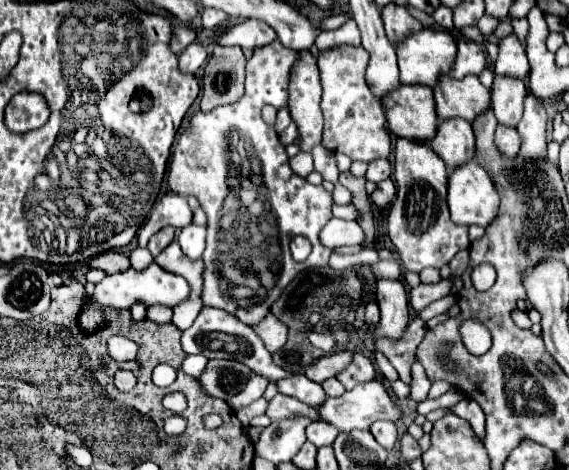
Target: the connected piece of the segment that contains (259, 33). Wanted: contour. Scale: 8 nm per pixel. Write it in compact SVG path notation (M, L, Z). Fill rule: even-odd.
M245 20L235 24L225 36L219 38L221 46L241 46L243 50L257 50L277 40L275 30L259 20Z

